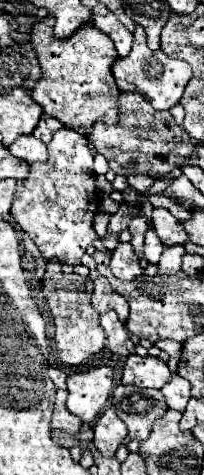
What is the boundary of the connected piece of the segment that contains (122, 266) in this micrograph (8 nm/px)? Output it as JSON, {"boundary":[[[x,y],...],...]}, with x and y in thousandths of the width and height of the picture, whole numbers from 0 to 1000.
{"boundary":[[[574,514],[574,522],[554,526],[554,543],[544,543],[544,573],[583,585],[583,589],[662,589],[672,581],[701,577],[701,564],[681,560],[681,543],[652,531],[652,522],[632,514]]]}

